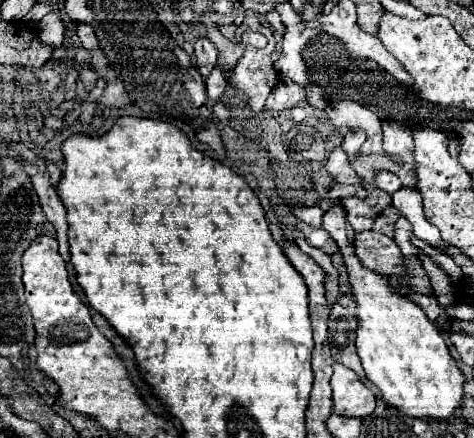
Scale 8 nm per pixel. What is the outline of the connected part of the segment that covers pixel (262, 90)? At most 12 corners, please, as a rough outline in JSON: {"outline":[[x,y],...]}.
{"outline":[[269,28],[265,48],[246,47],[231,84],[247,96],[253,112],[263,110],[279,82],[271,66],[277,40]]}

